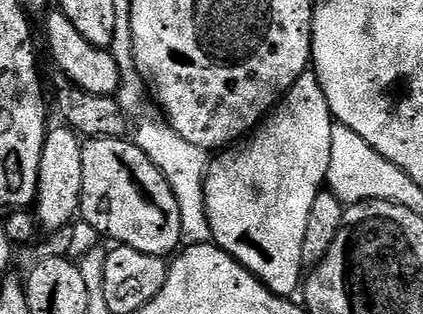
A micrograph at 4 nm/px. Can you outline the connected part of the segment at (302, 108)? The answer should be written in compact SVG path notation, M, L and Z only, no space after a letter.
M309 72L298 76L298 80L294 80L294 84L290 87L288 93L284 95L280 105L251 134L219 151L208 163L208 171L204 177L204 207L206 208L208 223L212 229L212 242L221 246L231 258L238 260L238 264L245 266L266 289L281 296L292 296L295 290L297 293L301 289L302 279L306 274L306 267L302 260L302 240L306 236L306 219L310 216L310 207L328 181L330 136L332 135L333 125L334 119L330 112L330 104L326 100L326 92L322 92L322 84L317 80L315 73Z

